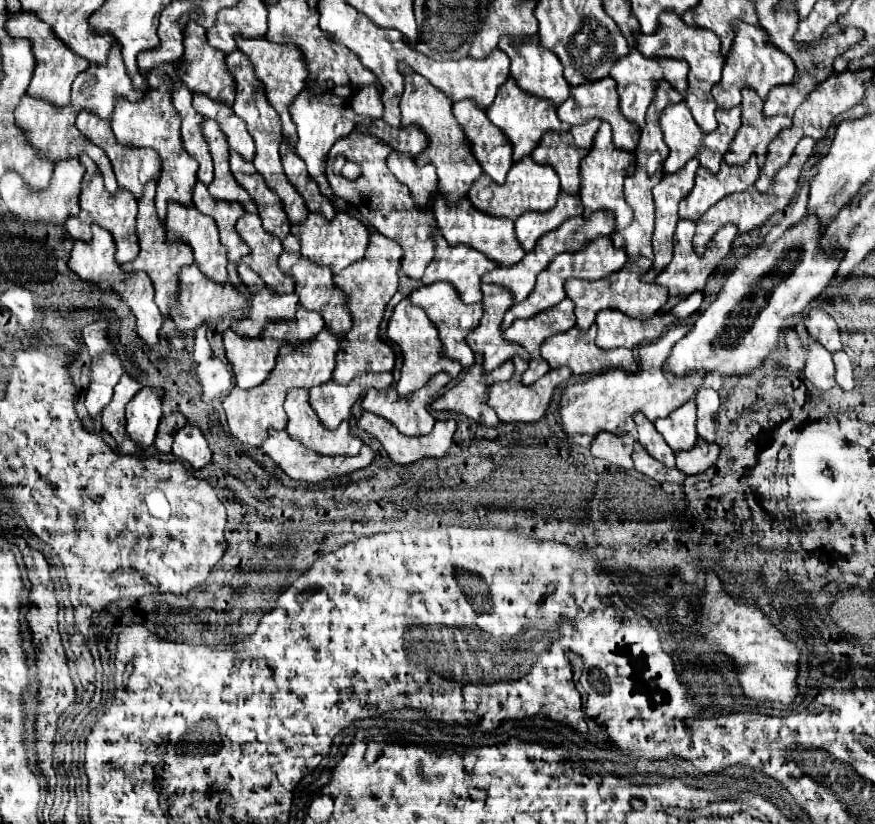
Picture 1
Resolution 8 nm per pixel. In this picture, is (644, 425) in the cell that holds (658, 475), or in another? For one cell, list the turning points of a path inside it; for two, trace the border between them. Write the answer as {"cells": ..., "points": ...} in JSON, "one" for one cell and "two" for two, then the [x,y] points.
{"cells":"two","points":[[637,445],[642,446],[647,453],[651,454],[651,457],[661,461],[668,468]]}

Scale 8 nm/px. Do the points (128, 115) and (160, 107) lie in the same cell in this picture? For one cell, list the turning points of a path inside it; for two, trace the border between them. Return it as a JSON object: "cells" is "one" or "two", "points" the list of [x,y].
{"cells":"one","points":[[126,119]]}

